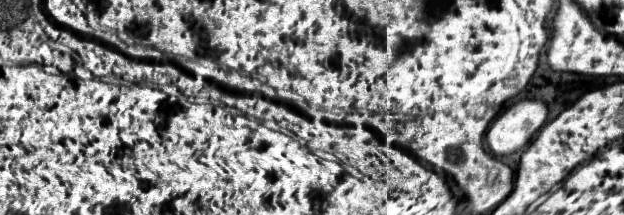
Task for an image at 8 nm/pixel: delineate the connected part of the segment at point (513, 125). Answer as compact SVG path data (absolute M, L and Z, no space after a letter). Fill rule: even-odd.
M520 100L506 108L486 132L486 144L496 156L508 156L534 136L546 122L548 108L540 100Z

